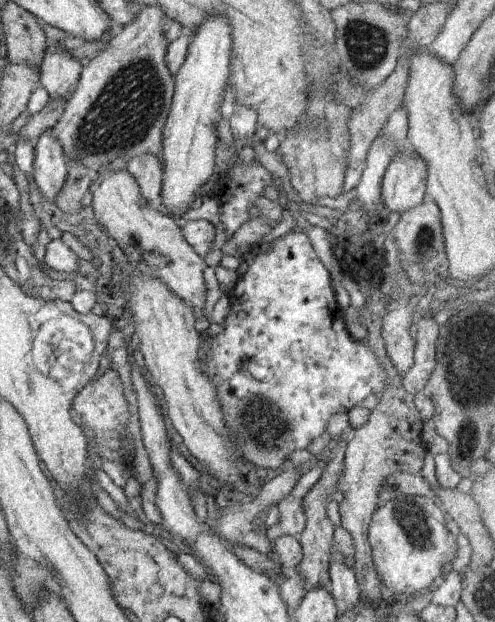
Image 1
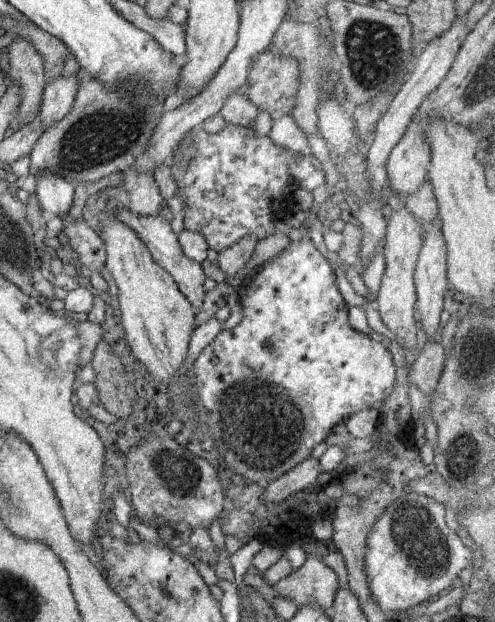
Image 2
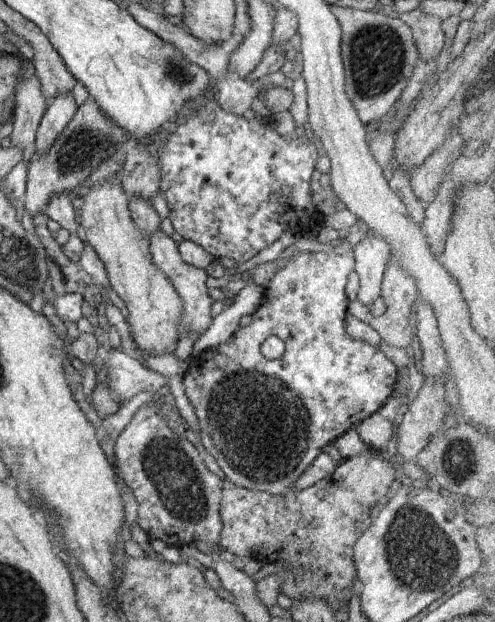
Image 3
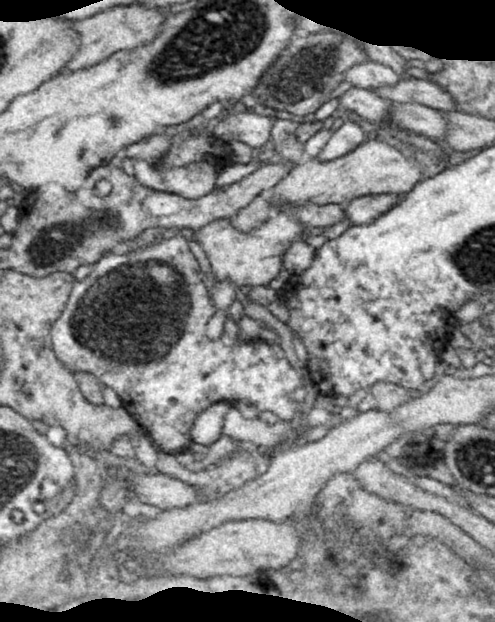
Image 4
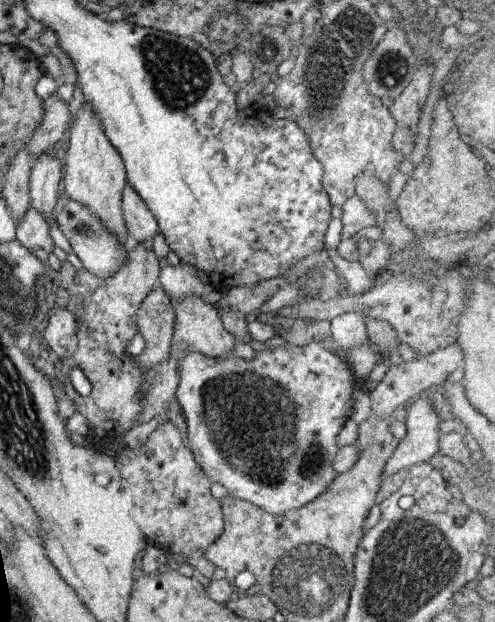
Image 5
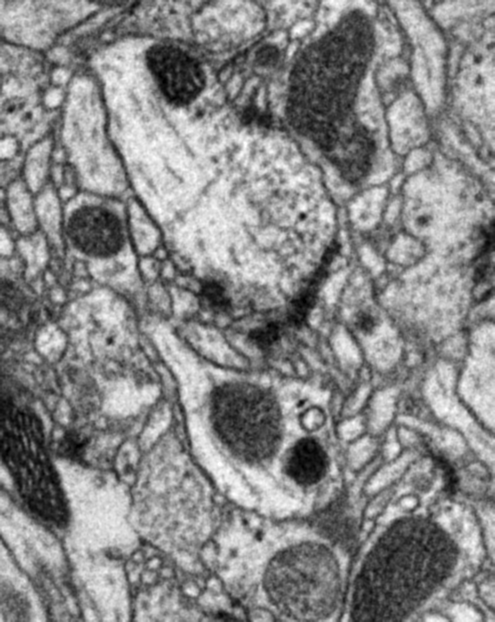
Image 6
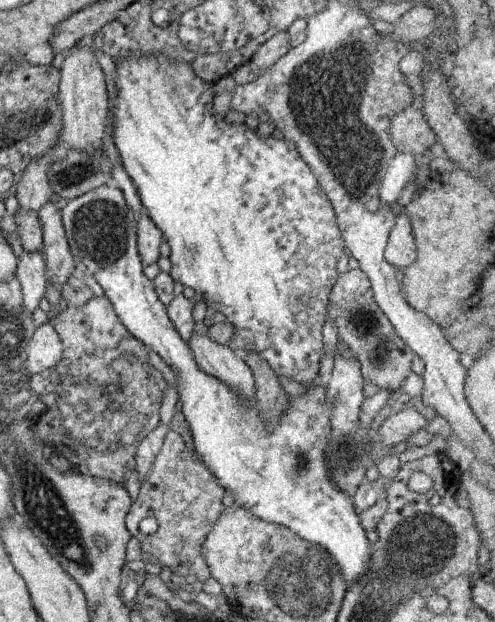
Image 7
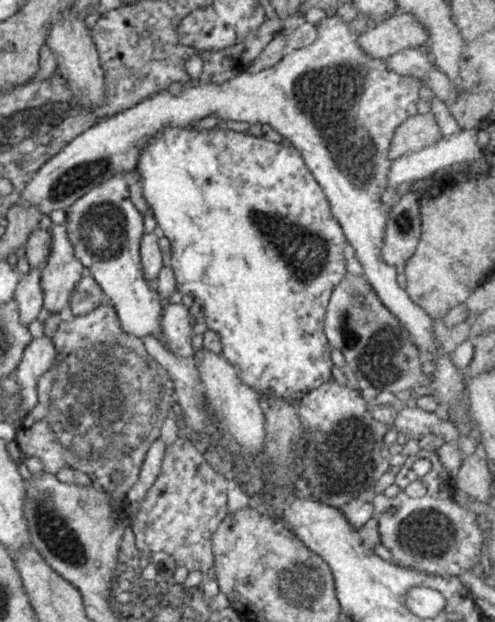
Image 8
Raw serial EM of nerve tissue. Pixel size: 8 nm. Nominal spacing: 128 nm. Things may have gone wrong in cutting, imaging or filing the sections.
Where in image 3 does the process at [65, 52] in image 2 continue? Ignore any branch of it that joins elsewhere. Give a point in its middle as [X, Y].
[55, 78]

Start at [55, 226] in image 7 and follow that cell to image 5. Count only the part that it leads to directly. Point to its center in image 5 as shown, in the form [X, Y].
[45, 179]

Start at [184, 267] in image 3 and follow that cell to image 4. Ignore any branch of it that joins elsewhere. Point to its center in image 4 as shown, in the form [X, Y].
[251, 259]

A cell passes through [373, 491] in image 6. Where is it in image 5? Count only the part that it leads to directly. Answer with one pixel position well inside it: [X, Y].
[421, 444]

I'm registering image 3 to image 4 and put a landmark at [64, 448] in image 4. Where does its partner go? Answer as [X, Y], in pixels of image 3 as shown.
[394, 487]

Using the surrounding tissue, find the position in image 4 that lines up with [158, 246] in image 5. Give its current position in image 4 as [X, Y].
[317, 225]

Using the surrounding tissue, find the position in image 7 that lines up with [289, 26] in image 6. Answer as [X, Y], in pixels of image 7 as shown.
[289, 26]

